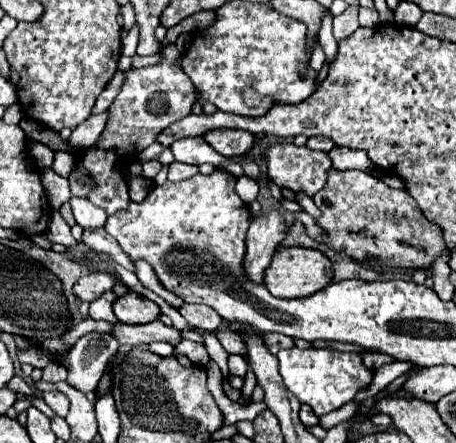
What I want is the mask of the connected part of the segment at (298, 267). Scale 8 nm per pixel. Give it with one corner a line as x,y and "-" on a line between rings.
280,247
274,257
270,267
264,273
264,285
266,289
280,299
296,299
296,297
308,297
320,289
324,289
332,281
332,263
330,259
316,251
316,249
306,249
306,247

